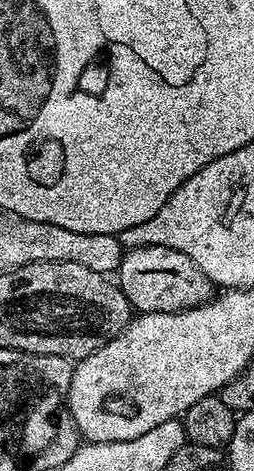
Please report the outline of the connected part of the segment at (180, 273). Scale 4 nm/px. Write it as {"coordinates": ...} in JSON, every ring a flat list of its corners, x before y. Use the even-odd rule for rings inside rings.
{"coordinates":[[133,246,120,261,118,285,133,311,141,314,189,310,203,306,213,297,212,281,182,252,161,246]]}

